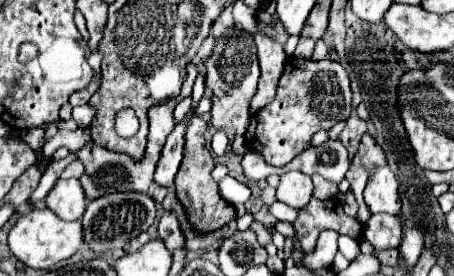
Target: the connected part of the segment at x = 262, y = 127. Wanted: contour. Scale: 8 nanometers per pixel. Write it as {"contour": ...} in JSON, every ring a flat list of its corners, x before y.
{"contour":[[289,58,271,104,251,116,245,142,259,152,267,164,285,166,301,150,309,148,309,140,319,130,329,130,337,122,345,122,351,112,351,88,345,68,335,60]]}

